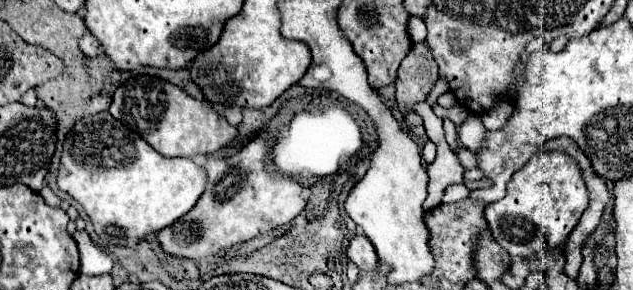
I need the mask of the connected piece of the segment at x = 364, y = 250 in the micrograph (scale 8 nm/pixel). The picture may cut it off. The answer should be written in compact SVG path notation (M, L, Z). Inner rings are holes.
M355 235L347 245L347 257L355 261L359 271L373 271L379 263L379 257L375 255L375 247L371 247L369 239L365 235Z

